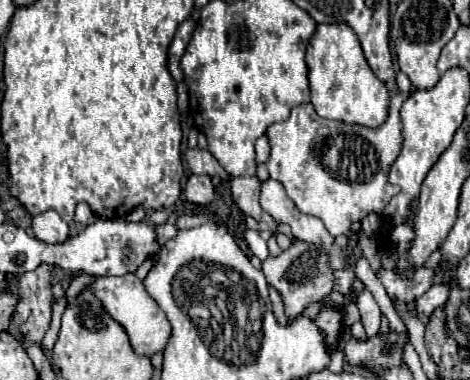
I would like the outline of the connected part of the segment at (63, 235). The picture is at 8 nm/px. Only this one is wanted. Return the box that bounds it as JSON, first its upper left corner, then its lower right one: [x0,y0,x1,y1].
[31,210,69,244]

